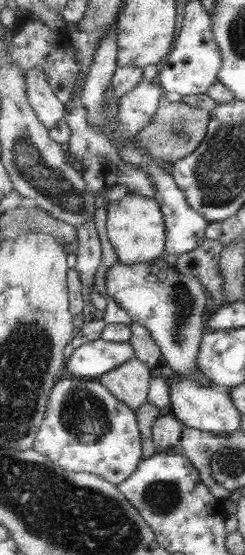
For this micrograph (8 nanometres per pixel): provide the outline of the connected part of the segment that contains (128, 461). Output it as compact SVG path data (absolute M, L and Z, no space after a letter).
M64 379L56 383L49 399L45 420L37 433L34 449L57 463L59 468L63 467L74 473L89 472L101 475L118 486L138 470L143 460L143 440L137 424L137 414L127 403L113 395L99 379Z

